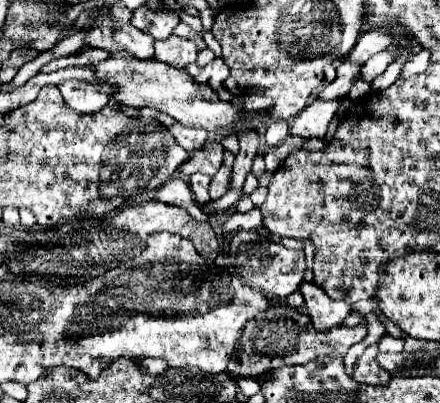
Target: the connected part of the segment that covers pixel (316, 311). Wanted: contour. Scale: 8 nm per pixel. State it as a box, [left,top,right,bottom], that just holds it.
[301,283,351,333]

